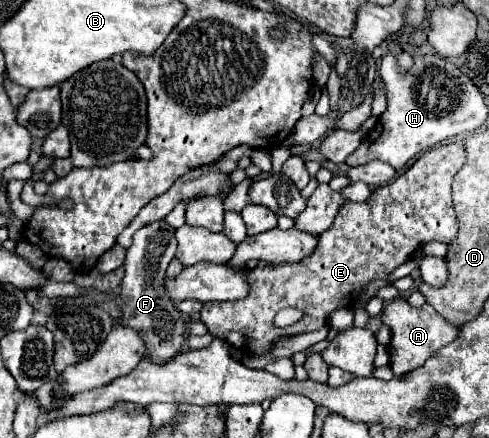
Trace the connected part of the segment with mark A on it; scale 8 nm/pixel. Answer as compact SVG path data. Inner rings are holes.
M396 298L388 302L382 312L382 322L390 328L392 338L388 344L388 354L390 354L390 368L396 376L404 376L420 368L430 356L434 356L442 346L450 344L458 336L456 326L444 322L442 316L430 304L414 308L408 304L406 298Z

